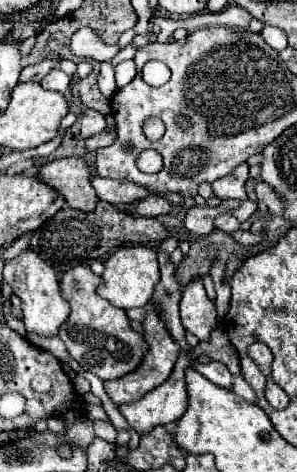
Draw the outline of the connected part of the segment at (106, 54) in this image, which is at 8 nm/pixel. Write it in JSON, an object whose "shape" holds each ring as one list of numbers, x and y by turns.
{"shape":[[84,26,78,32,74,32,70,40,70,50,78,58,92,58,94,62,108,62,118,54,118,46,108,46,100,40,98,32]]}

